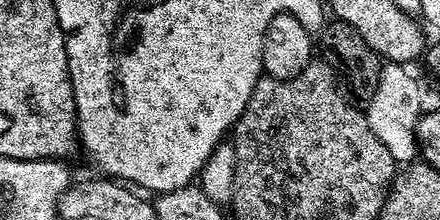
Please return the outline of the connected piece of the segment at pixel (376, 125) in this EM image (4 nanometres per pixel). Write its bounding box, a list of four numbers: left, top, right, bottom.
[364,63,424,166]

